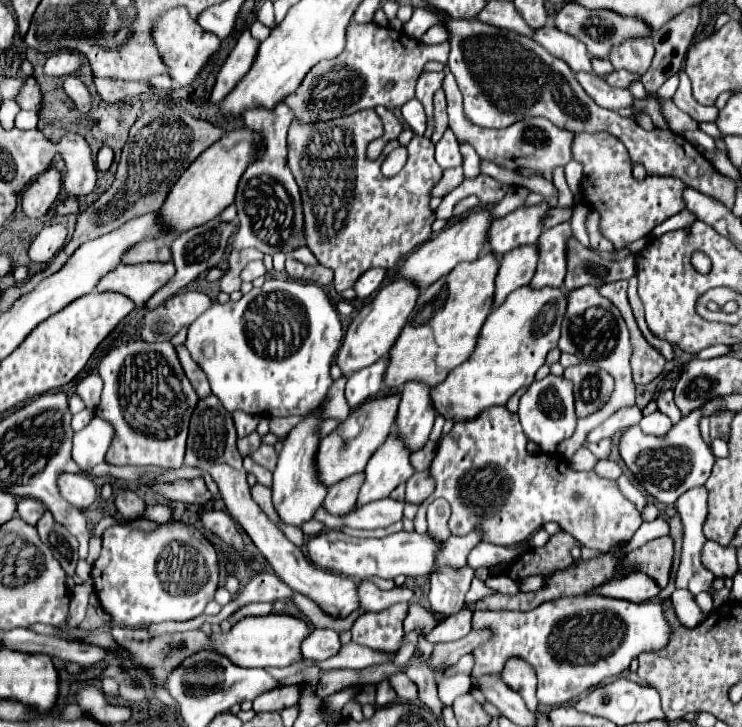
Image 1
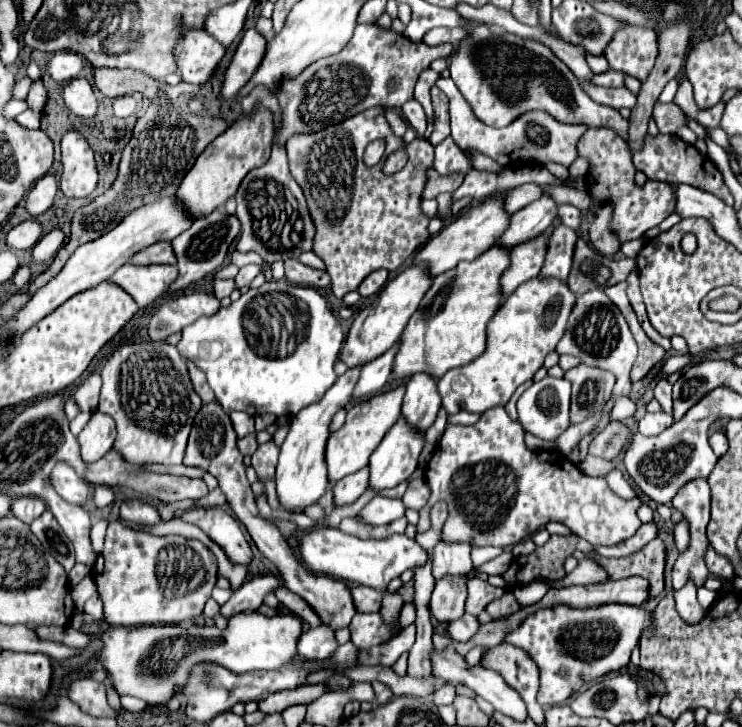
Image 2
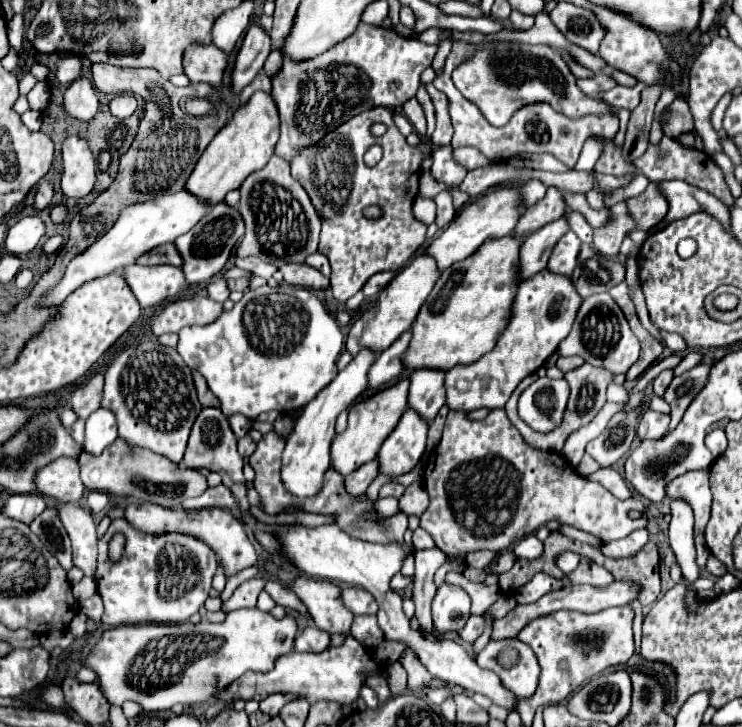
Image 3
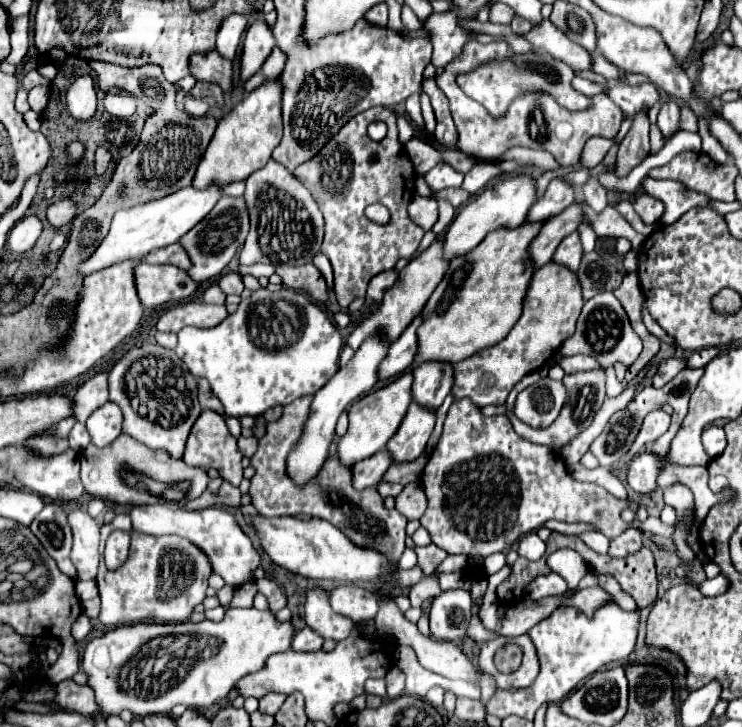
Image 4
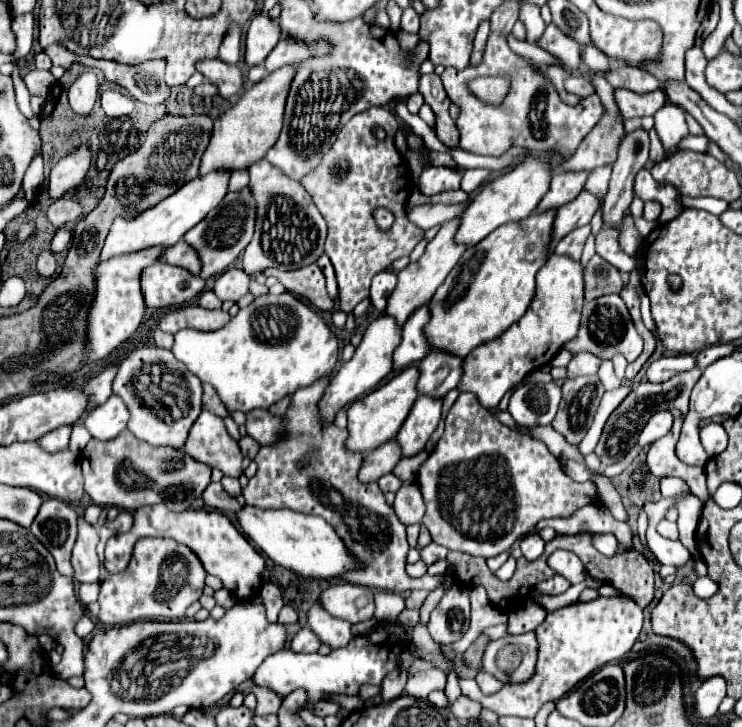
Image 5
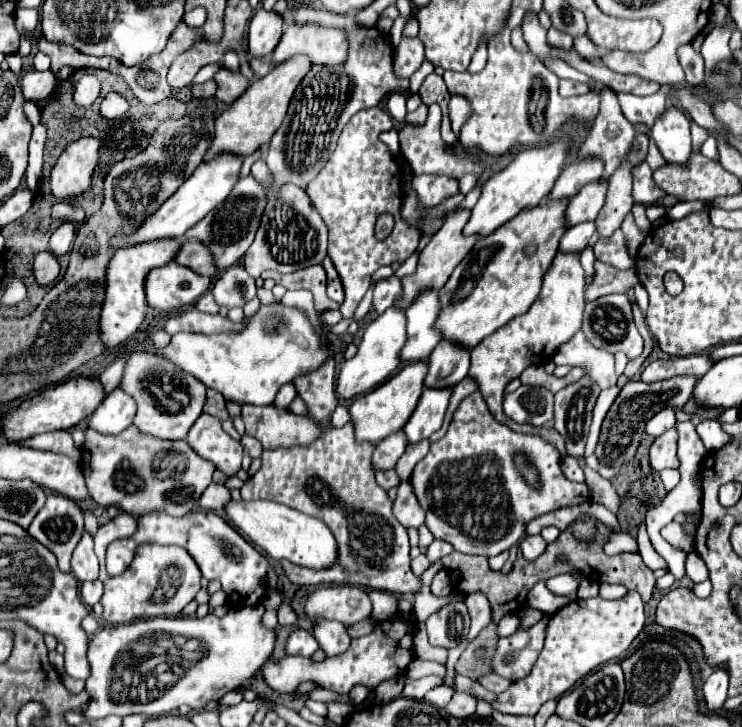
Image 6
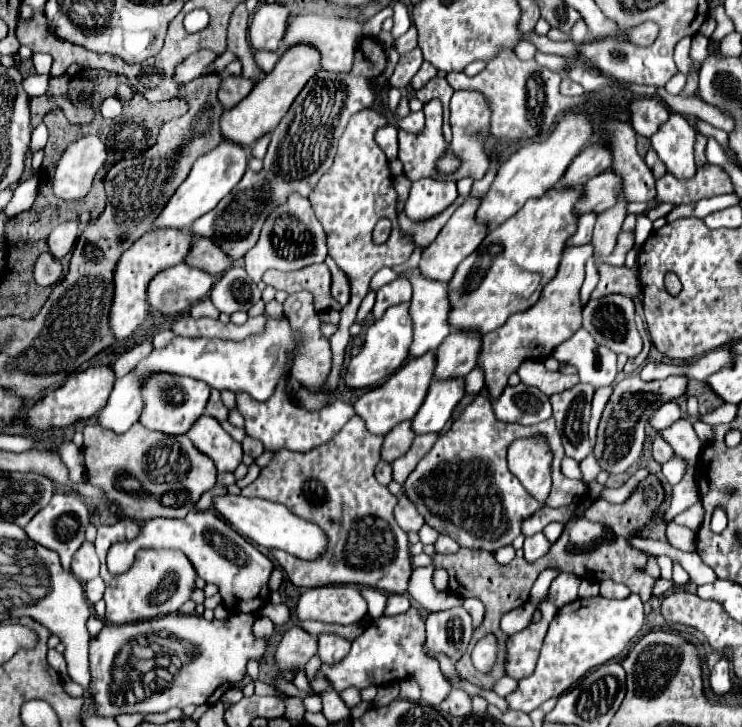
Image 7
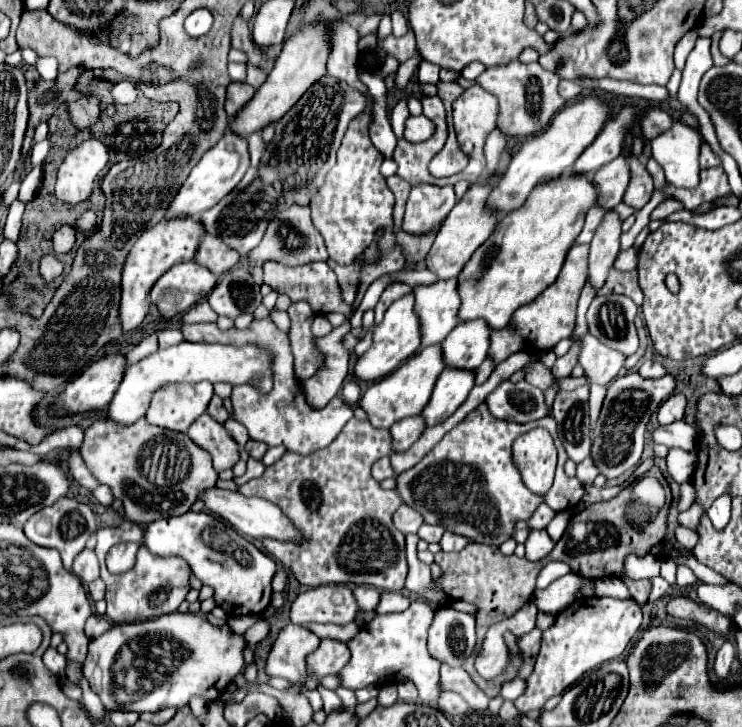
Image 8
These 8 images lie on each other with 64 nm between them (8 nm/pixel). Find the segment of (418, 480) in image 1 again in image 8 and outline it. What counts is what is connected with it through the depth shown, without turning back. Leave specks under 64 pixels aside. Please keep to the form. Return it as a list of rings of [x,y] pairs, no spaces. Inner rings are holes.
[[[402,504],[396,512],[394,512],[394,526],[402,532],[402,534],[416,534],[418,532],[418,528],[422,526],[422,516],[416,512],[416,510],[412,510],[412,508],[408,508],[406,504]]]

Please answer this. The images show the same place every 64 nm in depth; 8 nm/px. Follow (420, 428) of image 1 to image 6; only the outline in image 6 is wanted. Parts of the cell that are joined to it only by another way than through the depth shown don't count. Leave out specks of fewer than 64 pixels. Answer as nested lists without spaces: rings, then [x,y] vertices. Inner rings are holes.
[[[442,340],[428,356],[426,386],[432,388],[454,386],[468,374],[468,368],[470,368],[470,348],[454,344],[452,340]]]

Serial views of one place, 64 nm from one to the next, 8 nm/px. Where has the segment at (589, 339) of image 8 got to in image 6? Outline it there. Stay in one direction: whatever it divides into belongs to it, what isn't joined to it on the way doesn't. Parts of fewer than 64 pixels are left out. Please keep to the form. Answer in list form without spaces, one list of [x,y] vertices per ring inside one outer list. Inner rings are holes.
[[[582,330],[576,336],[572,336],[566,344],[562,344],[552,356],[552,360],[558,366],[568,364],[582,368],[586,372],[584,376],[596,382],[600,388],[610,388],[618,380],[614,372],[614,354],[610,354],[604,348],[592,346]]]

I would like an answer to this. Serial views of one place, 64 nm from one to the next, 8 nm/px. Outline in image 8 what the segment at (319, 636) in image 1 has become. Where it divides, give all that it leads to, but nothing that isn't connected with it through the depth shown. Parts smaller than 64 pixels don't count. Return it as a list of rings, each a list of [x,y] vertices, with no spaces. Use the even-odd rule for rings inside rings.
[[[284,626],[266,658],[266,674],[270,678],[280,676],[290,682],[304,680],[304,658],[314,652],[318,644],[320,638],[306,626]]]

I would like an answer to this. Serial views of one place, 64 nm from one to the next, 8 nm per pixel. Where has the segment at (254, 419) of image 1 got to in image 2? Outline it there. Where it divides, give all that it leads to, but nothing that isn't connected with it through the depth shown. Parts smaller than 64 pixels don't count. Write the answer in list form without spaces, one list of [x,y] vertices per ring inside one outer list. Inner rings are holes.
[[[232,412],[230,420],[234,424],[234,430],[236,430],[238,438],[244,438],[244,436],[254,432],[254,418],[248,416],[246,412]]]

